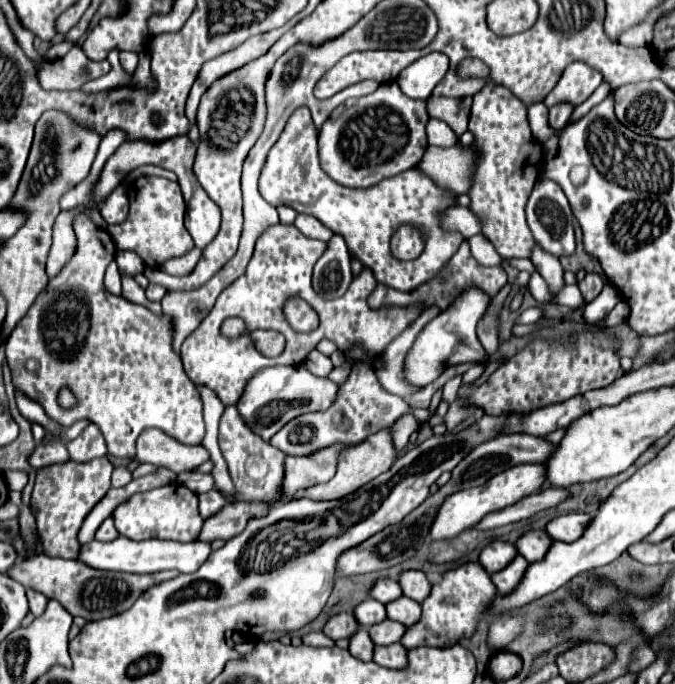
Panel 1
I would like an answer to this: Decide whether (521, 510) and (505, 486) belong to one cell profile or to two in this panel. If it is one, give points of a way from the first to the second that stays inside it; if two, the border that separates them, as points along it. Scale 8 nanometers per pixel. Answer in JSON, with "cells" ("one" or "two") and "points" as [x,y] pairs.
{"cells":"two","points":[[475,527],[489,513],[517,504],[521,499],[539,492],[546,486]]}

